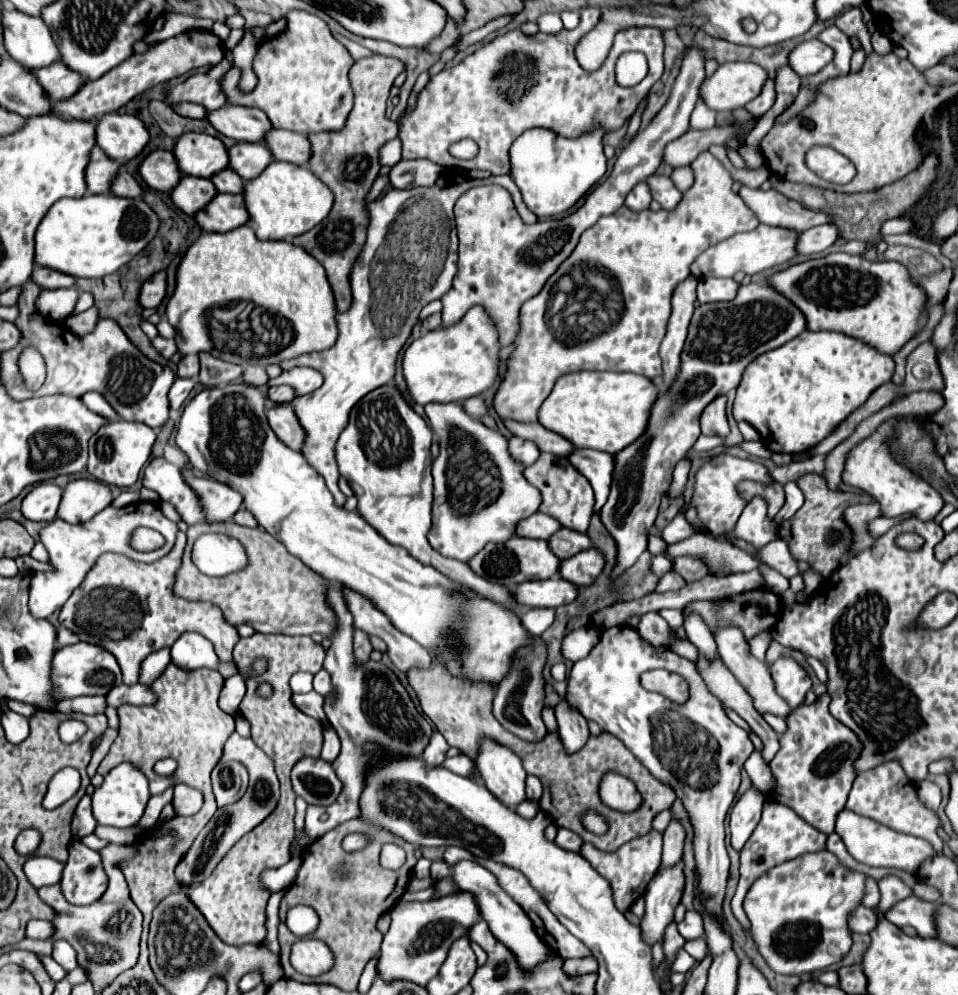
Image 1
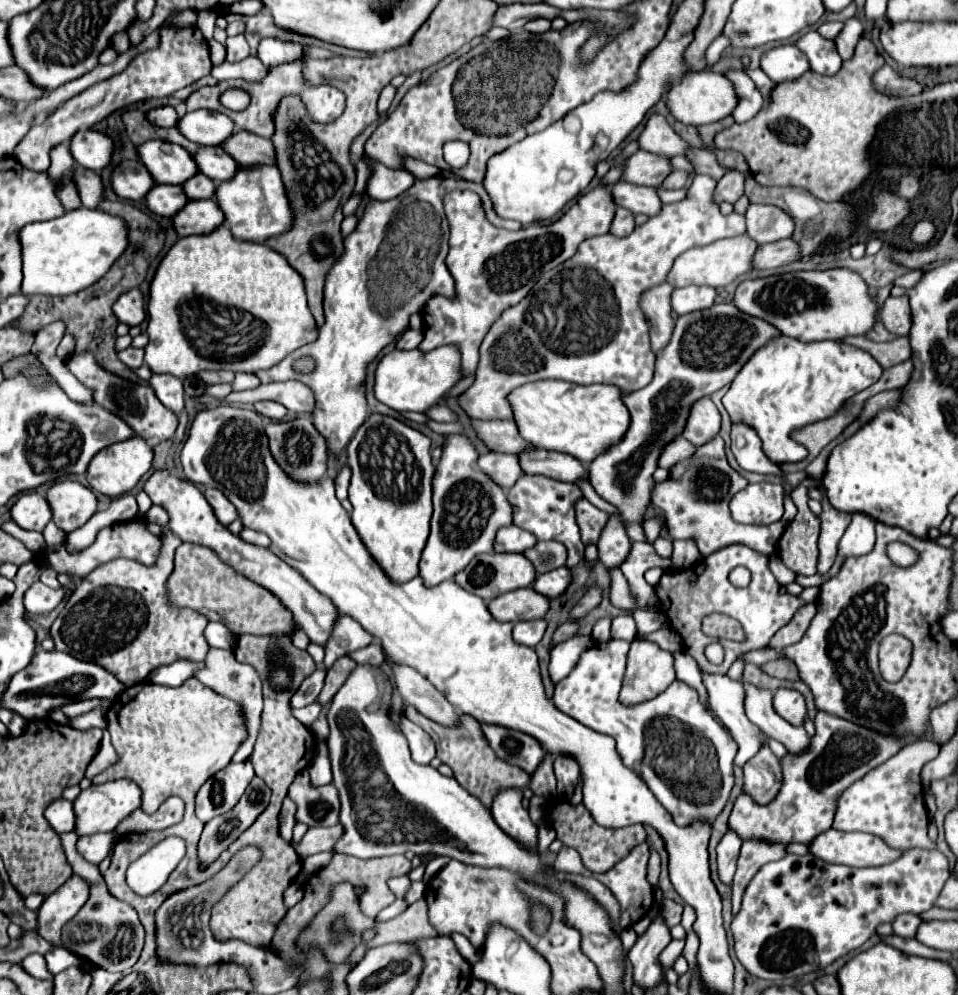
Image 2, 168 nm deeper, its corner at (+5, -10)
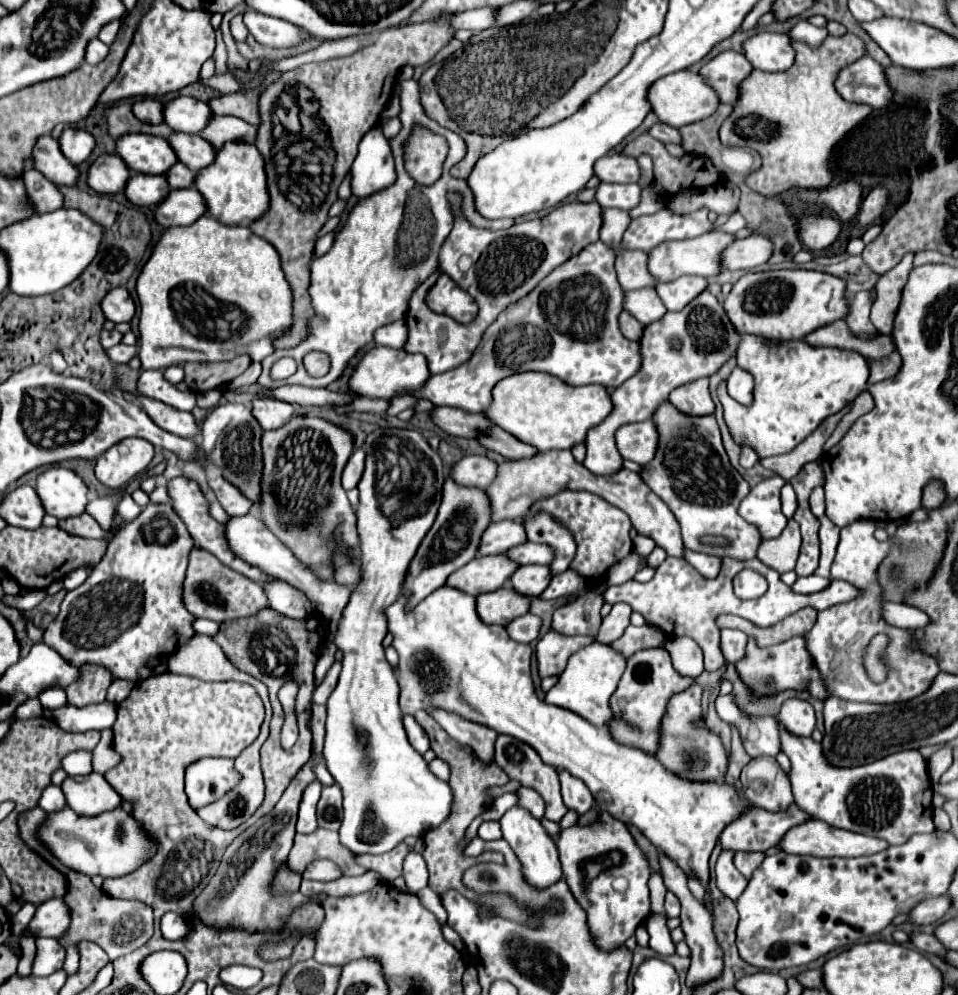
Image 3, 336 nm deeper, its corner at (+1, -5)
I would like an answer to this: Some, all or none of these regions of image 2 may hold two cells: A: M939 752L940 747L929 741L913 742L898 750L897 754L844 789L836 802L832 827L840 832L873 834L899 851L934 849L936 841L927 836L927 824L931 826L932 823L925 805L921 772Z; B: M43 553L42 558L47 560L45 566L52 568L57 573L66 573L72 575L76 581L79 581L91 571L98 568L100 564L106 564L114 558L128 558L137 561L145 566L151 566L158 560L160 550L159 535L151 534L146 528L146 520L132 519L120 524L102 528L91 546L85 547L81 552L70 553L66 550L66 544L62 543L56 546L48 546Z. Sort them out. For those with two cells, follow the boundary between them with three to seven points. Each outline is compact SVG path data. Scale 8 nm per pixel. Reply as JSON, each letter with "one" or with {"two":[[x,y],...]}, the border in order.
{"A":"one","B":"one"}

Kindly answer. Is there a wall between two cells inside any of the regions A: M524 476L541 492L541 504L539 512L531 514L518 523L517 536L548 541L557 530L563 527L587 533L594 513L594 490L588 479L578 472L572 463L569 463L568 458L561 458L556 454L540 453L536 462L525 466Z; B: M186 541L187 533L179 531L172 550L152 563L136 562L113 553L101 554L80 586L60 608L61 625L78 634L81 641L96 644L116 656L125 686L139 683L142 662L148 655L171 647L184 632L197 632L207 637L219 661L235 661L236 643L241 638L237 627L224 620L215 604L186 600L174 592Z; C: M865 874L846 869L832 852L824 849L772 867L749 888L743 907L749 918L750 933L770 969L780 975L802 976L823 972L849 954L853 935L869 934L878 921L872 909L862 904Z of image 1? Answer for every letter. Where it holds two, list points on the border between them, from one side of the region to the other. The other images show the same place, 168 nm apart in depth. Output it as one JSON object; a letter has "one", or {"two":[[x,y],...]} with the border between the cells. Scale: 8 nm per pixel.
{"A":{"two":[[538,512],[548,513],[563,526]]},"B":"one","C":{"two":[[861,903],[850,913],[846,920],[848,930],[852,935]]}}

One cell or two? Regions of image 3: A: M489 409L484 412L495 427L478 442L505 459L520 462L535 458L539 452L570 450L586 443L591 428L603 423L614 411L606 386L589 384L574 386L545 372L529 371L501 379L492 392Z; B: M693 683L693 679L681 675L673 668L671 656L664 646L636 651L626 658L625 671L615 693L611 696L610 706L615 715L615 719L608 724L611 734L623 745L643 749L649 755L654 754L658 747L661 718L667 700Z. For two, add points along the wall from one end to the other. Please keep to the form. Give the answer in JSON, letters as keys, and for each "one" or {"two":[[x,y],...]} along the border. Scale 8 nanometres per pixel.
{"A":{"two":[[495,426],[499,426],[517,438],[533,444],[539,451]]},"B":"one"}

